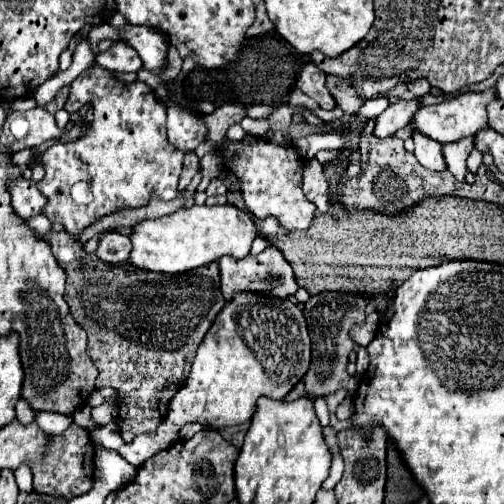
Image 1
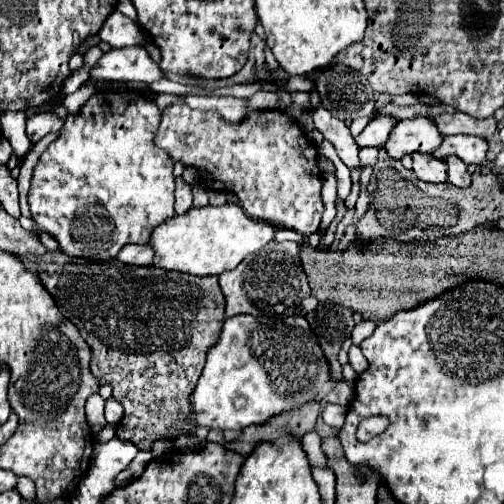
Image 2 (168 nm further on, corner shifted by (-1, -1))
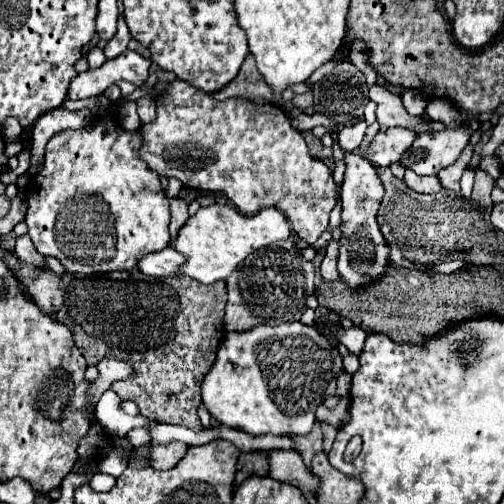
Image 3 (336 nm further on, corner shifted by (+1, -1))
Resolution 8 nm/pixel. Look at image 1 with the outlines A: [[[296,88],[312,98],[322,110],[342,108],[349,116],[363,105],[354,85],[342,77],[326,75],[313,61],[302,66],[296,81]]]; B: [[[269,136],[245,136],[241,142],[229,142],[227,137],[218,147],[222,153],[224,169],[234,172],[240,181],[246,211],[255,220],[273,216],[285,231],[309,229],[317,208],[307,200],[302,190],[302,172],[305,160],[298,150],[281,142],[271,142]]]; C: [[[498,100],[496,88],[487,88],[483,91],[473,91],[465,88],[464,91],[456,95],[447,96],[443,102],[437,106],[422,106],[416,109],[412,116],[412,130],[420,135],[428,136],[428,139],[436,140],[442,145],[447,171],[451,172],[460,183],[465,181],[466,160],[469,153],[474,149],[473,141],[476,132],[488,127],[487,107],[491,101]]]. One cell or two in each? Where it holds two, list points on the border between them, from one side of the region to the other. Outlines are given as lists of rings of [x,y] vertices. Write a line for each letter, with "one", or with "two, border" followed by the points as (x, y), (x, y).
A: two, border (326, 75), (325, 87), (332, 96), (336, 106)
B: one
C: two, border (472, 136), (467, 135), (442, 145)

